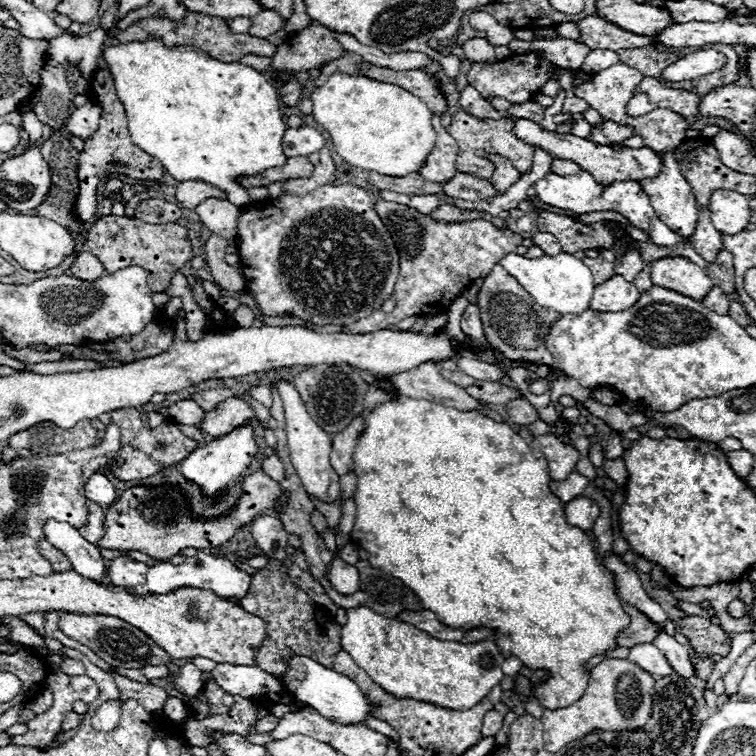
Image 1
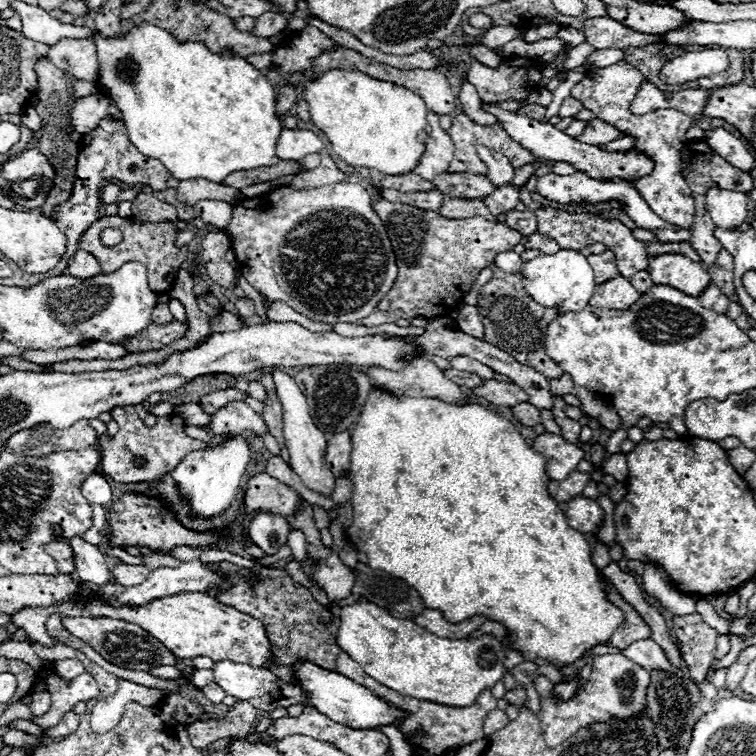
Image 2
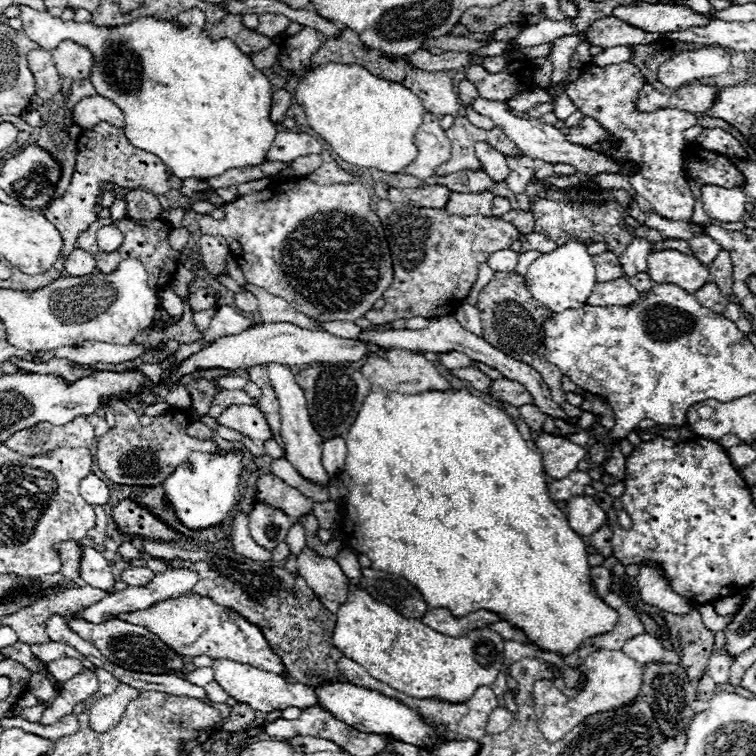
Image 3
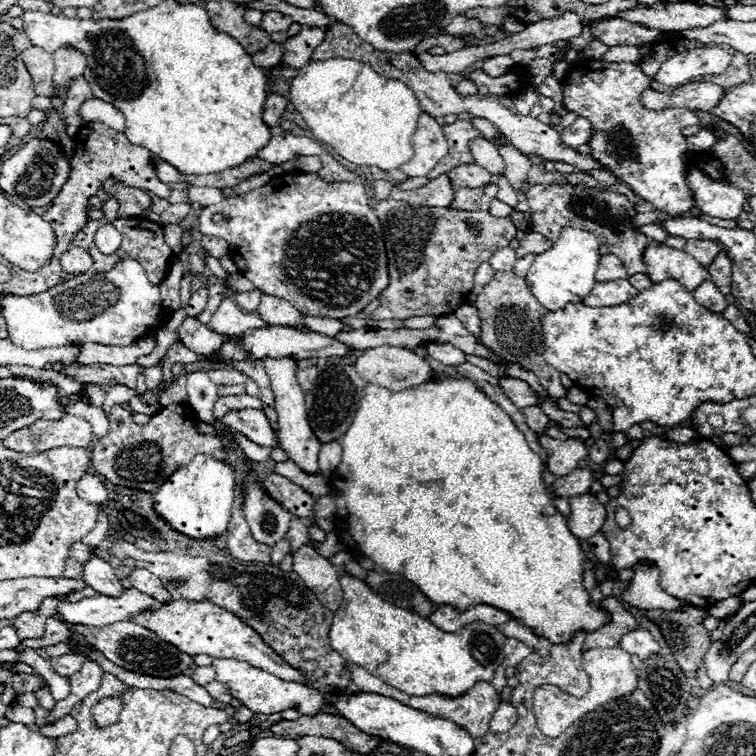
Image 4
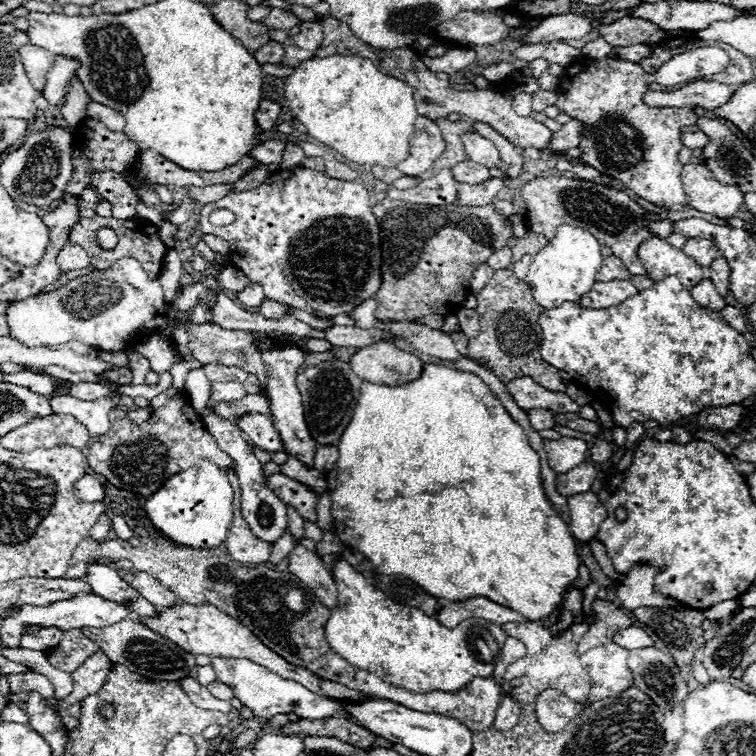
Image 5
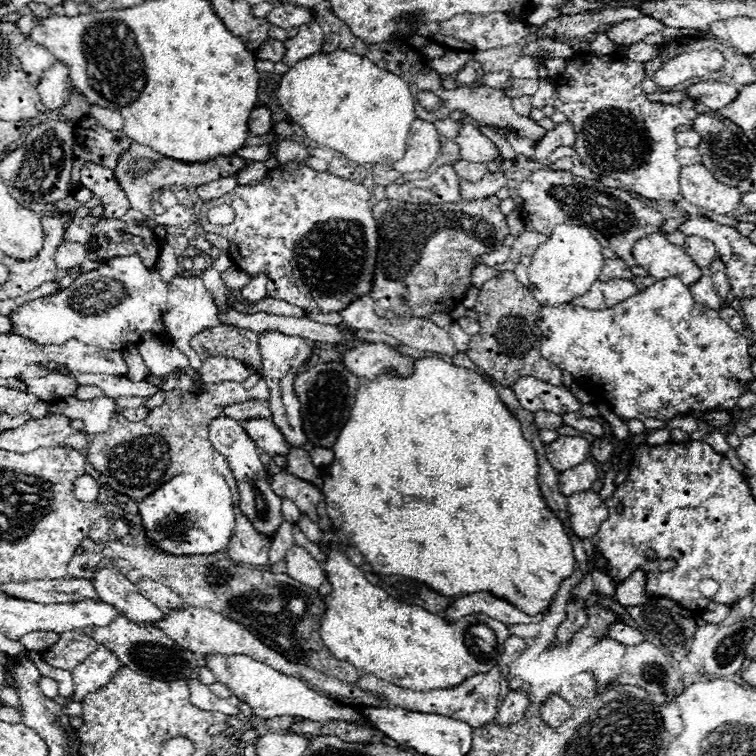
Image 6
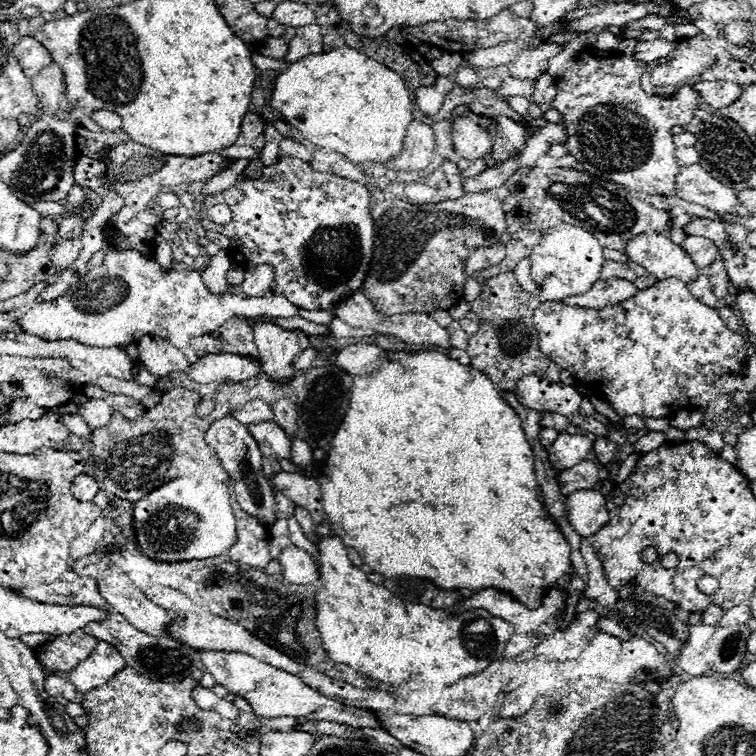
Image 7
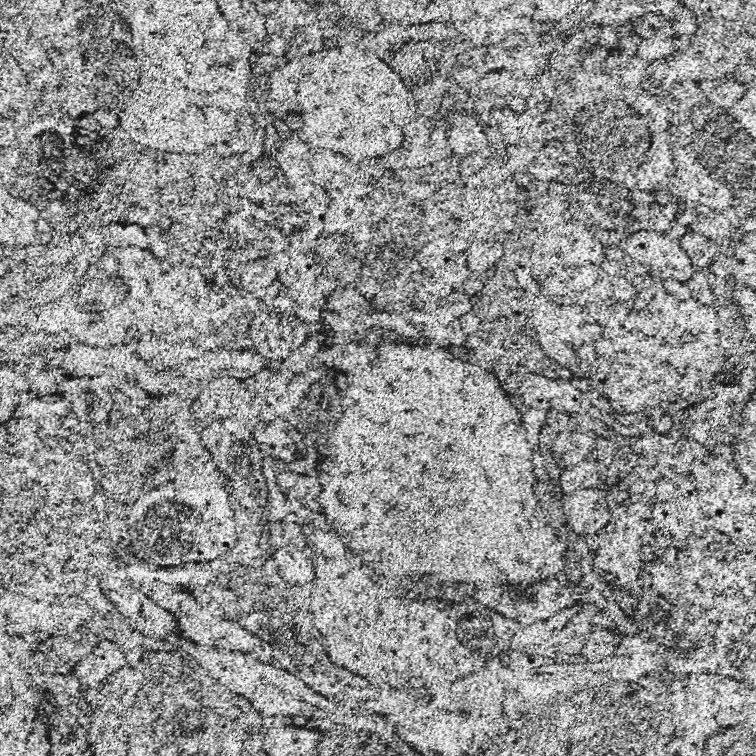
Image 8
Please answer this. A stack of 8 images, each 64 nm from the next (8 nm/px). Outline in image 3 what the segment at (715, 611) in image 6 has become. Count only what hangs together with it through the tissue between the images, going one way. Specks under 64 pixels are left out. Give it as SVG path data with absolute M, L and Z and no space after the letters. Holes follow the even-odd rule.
M730 596L730 598L724 598L724 600L718 600L714 604L714 610L718 616L730 616L734 612L738 612L742 606L742 596Z

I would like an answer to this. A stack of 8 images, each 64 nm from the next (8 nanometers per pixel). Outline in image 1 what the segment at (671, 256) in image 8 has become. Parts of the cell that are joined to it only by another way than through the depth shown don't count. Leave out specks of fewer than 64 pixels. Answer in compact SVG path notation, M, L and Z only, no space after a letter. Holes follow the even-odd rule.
M660 258L648 266L652 268L650 276L654 286L672 288L682 296L692 296L694 300L702 300L708 294L708 288L714 286L712 278L708 278L708 274L688 258Z

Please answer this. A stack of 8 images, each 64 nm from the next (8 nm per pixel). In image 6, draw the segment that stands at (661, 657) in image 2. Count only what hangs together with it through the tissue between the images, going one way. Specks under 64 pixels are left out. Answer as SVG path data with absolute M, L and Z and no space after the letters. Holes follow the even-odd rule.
M610 624L610 628L608 628L608 636L614 638L614 640L620 640L620 642L626 644L626 646L628 646L628 644L644 642L644 636L642 636L638 630L626 626L626 624Z

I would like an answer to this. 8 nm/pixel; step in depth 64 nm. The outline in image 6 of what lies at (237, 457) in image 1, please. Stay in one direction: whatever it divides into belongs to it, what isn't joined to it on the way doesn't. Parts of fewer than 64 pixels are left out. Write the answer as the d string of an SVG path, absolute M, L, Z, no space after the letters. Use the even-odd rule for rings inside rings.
M180 474L152 492L152 496L146 496L138 504L138 514L146 538L156 548L174 556L198 556L216 554L228 548L234 532L232 508L232 490L222 476L210 474L210 478L200 480L200 476Z

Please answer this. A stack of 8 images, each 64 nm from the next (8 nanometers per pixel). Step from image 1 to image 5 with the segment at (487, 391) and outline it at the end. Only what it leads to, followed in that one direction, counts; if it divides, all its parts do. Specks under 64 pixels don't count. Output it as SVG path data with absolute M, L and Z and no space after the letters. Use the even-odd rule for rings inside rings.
M524 376L520 380L512 380L512 384L506 384L506 388L508 388L508 392L512 392L516 404L524 410L546 408L546 410L552 410L558 414L580 410L580 406L568 394L548 390L528 376Z

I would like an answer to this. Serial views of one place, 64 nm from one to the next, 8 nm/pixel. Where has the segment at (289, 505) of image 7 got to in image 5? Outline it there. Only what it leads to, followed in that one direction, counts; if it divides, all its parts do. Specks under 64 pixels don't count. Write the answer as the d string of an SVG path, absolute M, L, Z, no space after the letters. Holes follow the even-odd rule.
M286 506L286 510L288 510L288 530L298 542L300 538L304 538L304 518L292 506Z

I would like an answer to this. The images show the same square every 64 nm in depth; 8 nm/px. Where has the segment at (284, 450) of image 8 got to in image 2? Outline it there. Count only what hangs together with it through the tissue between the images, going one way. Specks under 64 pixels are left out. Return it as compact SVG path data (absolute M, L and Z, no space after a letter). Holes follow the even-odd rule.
M232 402L220 408L216 416L212 416L212 424L208 426L214 434L242 434L242 432L252 432L258 438L264 438L268 434L264 418L252 410L246 402Z

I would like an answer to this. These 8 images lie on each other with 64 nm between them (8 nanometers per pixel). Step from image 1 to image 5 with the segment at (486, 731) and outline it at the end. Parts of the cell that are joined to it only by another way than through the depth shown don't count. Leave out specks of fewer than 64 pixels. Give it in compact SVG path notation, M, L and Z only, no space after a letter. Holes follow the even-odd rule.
M508 694L502 698L500 706L498 706L498 712L496 712L496 718L494 718L494 728L496 730L508 730L508 728L514 728L514 724L518 722L518 716L520 716L520 704Z

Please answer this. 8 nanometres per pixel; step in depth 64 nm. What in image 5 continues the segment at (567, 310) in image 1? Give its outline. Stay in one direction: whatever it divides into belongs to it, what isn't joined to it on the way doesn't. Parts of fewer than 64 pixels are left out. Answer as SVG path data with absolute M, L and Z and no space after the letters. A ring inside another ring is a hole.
M560 224L556 236L532 258L528 286L532 288L534 300L544 308L558 308L564 302L576 302L584 292L590 292L596 282L596 274L602 268L600 242L586 228ZM504 246L504 248L496 250L496 252L486 260L486 264L492 266L494 270L504 270L504 268L510 266L510 260L512 260L512 252L510 252L508 246Z

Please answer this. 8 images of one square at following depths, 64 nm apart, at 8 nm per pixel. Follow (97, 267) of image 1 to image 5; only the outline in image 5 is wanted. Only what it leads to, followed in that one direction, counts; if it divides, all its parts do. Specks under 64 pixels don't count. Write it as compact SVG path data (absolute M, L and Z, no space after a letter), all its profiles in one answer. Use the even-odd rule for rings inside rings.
M66 244L66 246L60 250L56 262L58 262L58 266L60 266L64 272L78 270L78 268L86 268L86 266L90 264L86 250L84 250L82 246L78 246L78 244Z

